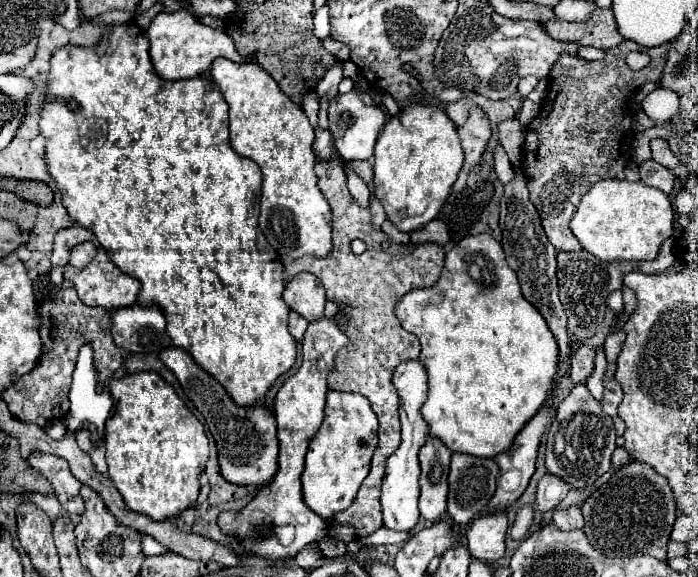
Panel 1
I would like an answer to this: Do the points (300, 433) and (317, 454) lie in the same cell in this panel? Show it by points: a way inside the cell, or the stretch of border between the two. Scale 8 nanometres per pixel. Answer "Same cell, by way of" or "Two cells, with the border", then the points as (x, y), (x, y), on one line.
Two cells, with the border (327, 521), (318, 514), (315, 514), (307, 506), (305, 500), (303, 500), (302, 473), (310, 441), (315, 437), (323, 423), (326, 395), (330, 389)

